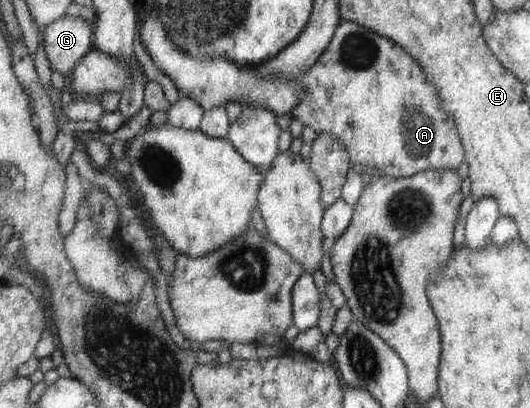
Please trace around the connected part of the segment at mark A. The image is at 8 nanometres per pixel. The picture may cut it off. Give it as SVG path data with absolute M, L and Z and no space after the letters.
M342 21L325 54L299 80L305 96L290 114L317 134L327 133L347 144L353 164L407 178L429 170L456 170L466 160L465 146L451 114L439 97L438 86L427 77L410 53L372 29Z

